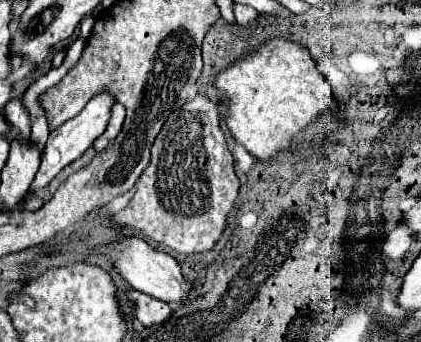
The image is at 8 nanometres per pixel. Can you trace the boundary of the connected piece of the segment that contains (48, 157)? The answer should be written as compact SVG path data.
M104 90L104 92L96 94L96 96L84 106L84 110L82 110L78 116L66 120L62 126L58 126L56 130L50 132L48 142L46 142L46 148L44 148L44 152L42 152L40 170L38 170L36 178L34 178L34 182L30 184L30 190L32 190L32 192L36 192L36 190L40 190L40 188L46 188L46 186L50 184L50 180L52 180L64 166L68 166L70 162L74 162L76 158L80 158L80 156L92 146L92 142L94 142L100 134L104 134L104 128L108 126L108 120L110 120L110 116L112 116L112 104L116 104L116 98L114 98L108 90Z

